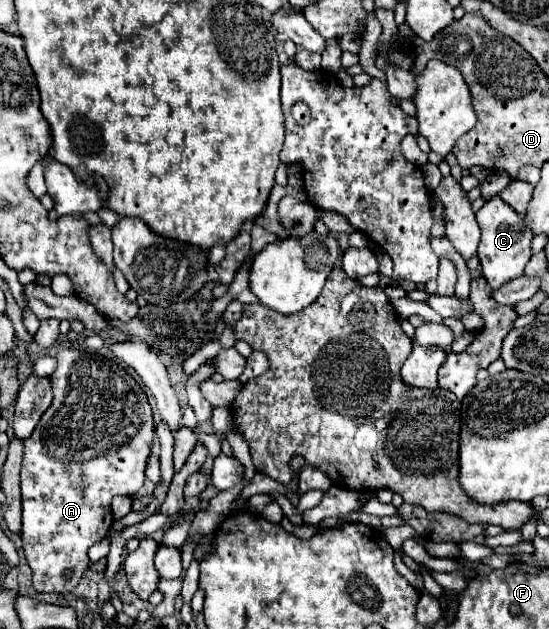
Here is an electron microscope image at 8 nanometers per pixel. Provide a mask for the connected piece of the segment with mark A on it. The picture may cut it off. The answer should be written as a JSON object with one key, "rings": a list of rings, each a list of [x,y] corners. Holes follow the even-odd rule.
{"rings":[[[59,349],[57,369],[49,377],[53,387],[53,403],[43,413],[33,435],[25,439],[21,465],[23,495],[23,529],[21,541],[27,563],[33,569],[35,591],[73,591],[85,569],[89,567],[87,551],[93,543],[107,537],[113,525],[111,499],[115,495],[133,497],[145,481],[145,467],[155,439],[151,405],[139,383],[115,361],[79,349]],[[71,573],[71,579],[65,577]]]}

